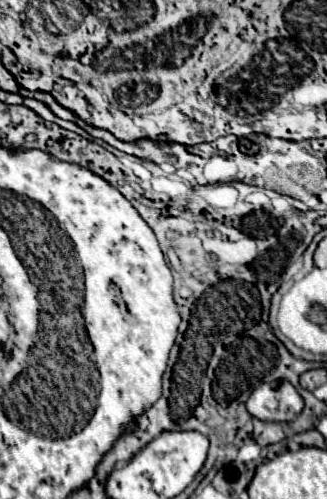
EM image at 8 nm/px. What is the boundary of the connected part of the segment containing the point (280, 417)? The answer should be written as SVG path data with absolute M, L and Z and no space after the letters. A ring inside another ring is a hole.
M287 380L267 382L251 392L247 410L257 420L291 422L303 410L303 398Z

